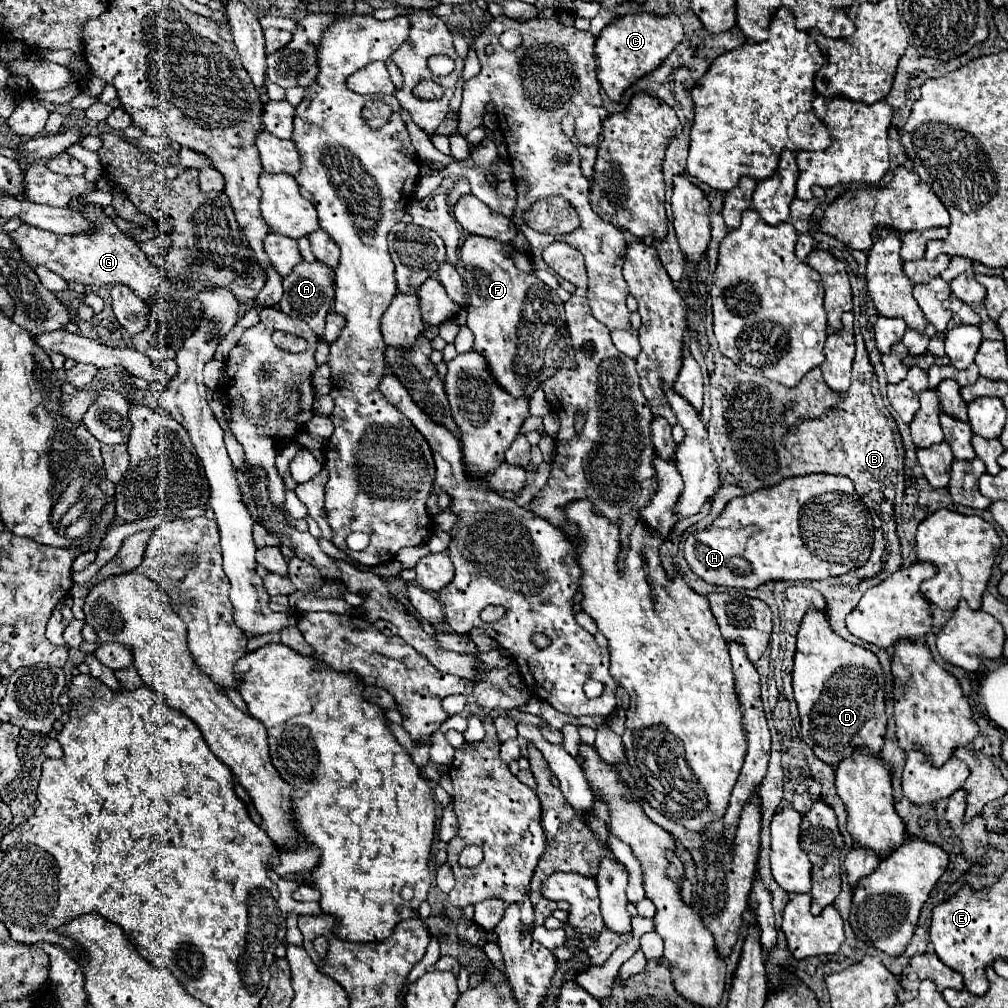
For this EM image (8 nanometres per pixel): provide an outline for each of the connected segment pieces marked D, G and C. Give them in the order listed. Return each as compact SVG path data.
M807 611L799 633L797 633L797 653L795 653L795 667L793 667L793 695L799 707L801 719L801 733L805 743L815 751L815 755L837 767L845 757L849 757L857 747L867 747L869 751L879 753L885 741L885 699L887 699L887 681L879 659L865 647L853 645L841 639L829 625L823 611Z
M85 205L81 213L93 219L91 235L65 237L65 235L31 227L31 225L21 225L17 231L11 233L11 239L19 245L21 255L27 259L31 267L45 265L53 273L61 275L65 281L73 281L89 287L113 285L113 283L127 285L139 299L145 301L145 305L151 311L161 297L161 283L167 279L165 269L153 267L145 257L145 253L139 249L139 245L127 239L127 235L115 227L115 223L103 213L101 207Z
M625 15L615 19L615 23L607 25L595 43L595 57L597 57L597 79L605 89L611 101L619 101L637 79L657 69L669 53L681 43L683 39L683 25L677 15L657 17L657 15Z

